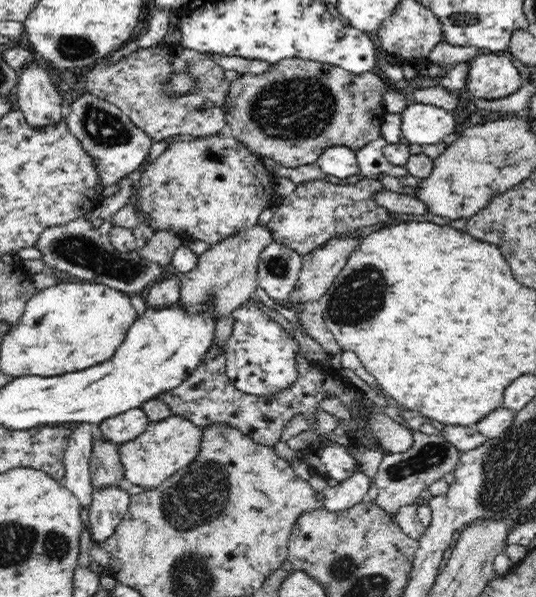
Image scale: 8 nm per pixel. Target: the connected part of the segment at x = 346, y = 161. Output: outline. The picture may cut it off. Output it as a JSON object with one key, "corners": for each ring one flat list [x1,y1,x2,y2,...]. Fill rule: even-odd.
{"corners":[[335,144,325,148,316,162,323,174,335,176,340,180,360,173,356,150,343,145]]}

